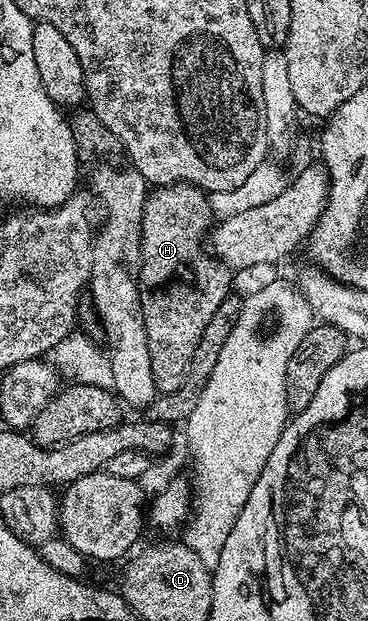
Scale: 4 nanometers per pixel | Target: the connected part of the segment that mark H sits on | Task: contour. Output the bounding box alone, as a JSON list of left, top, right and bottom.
[136,183,232,395]

